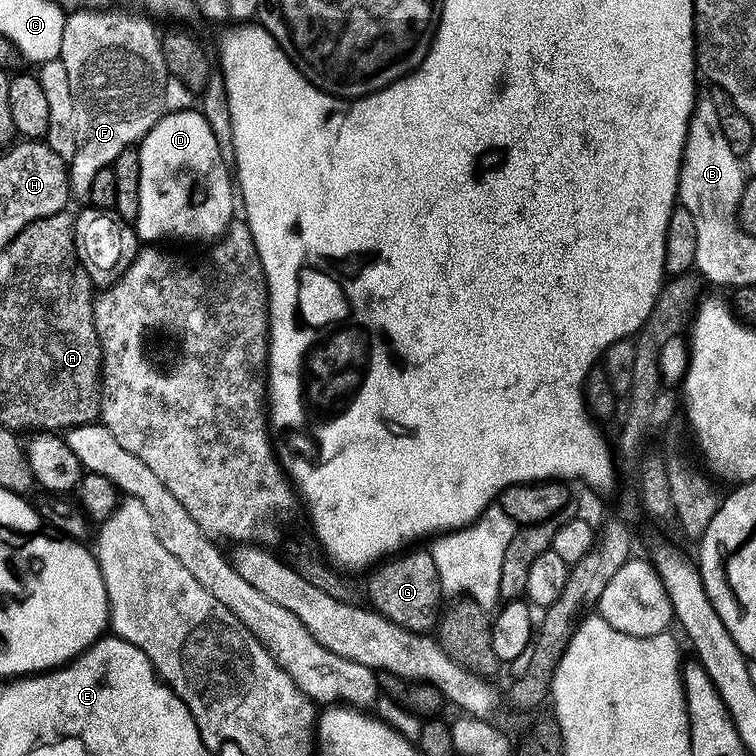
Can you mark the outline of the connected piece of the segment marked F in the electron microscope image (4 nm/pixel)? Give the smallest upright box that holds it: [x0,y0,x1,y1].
[59,12,169,198]

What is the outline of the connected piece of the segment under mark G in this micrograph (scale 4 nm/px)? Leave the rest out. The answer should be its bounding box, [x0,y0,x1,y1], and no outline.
[367,546,442,634]

